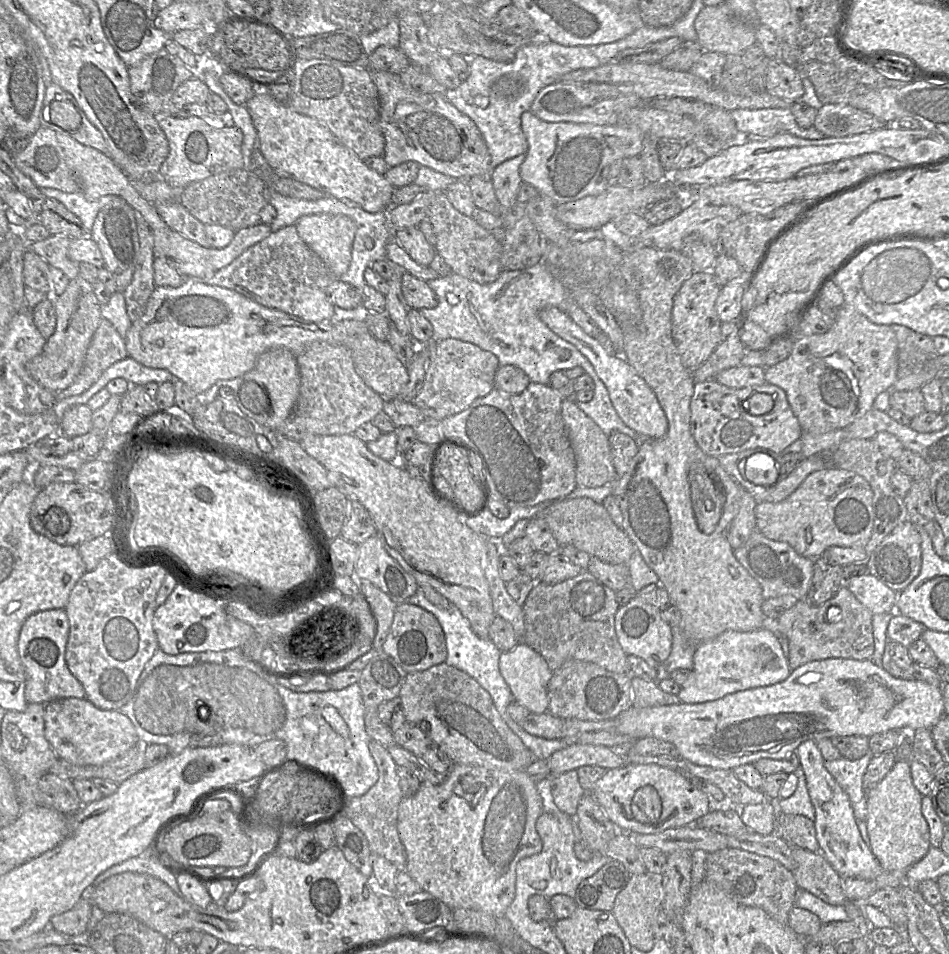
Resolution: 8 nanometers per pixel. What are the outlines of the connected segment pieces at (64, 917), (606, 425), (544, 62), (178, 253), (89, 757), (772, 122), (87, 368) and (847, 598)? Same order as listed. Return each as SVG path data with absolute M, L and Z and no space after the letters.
M81 897L70 910L53 916L49 928L68 936L82 934L87 929L91 909L91 901L87 897Z
M598 375L593 377L593 382L594 396L589 402L583 403L576 401L574 397L568 398L573 400L577 407L588 415L607 436L613 432L621 432L634 438L638 442L645 440L645 437L637 434L636 431L623 423L611 402L605 384Z
M531 43L520 47L514 58L507 62L497 62L481 56L471 57L469 76L457 88L446 89L443 95L476 124L486 142L493 169L505 160L527 152L527 140L521 129L520 117L530 110L541 89L561 81L571 71L592 69L601 64L587 46Z
M259 223L255 226L235 231L232 241L226 247L217 249L203 247L167 227L152 233L154 240L153 253L155 257L164 259L185 278L207 280L218 270L232 263L248 248L267 238L271 233L272 228L270 225Z
M63 698L44 706L45 737L57 754L75 765L111 761L133 747L139 737L130 719L118 710L97 708L86 698Z
M789 108L736 109L730 114L743 136L769 138L778 133L789 133L809 140L825 138L813 126L807 129L799 127Z
M102 318L88 347L80 374L69 387L56 393L56 400L82 394L100 378L106 369L127 356L124 337L110 321Z
M843 585L836 595L820 606L810 604L807 599L799 599L798 602L775 621L771 621L773 627L780 636L788 641L788 662L791 670L815 660L824 659L855 659L869 660L875 650L873 626L873 614L862 605L854 594Z

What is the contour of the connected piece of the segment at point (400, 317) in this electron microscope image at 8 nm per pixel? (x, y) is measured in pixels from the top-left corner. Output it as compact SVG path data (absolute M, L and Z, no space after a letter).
M394 266L394 275L388 280L390 291L386 296L387 317L390 324L394 324L397 330L403 335L410 335L410 324L408 313L410 311L402 294L402 276L404 272L401 268Z

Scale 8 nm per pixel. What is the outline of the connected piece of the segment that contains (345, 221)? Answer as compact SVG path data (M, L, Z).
M315 214L300 217L294 224L299 237L339 279L349 268L356 223L348 216Z

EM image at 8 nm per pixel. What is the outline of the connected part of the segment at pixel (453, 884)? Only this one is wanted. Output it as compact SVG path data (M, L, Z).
M453 764L441 784L435 785L431 782L422 782L417 793L411 797L404 797L399 805L397 829L407 853L404 870L419 884L422 891L428 892L446 904L451 910L464 908L482 911L493 916L504 916L515 896L516 866L518 862L525 857L538 854L542 850L542 840L536 830L536 821L547 810L547 805L546 792L543 791L543 787L534 782L525 769L499 770Z

